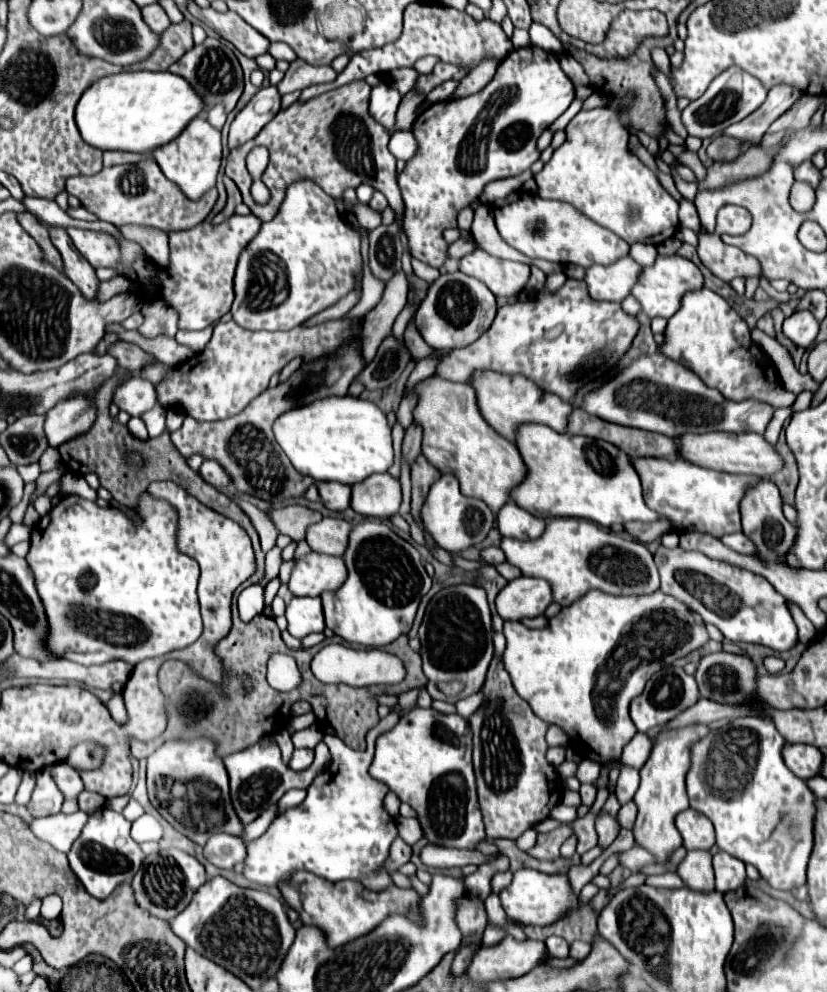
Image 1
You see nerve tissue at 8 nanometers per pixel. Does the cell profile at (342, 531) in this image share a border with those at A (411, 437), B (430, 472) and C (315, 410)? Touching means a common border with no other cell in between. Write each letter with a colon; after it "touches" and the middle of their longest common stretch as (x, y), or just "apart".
A: apart
B: apart
C: apart

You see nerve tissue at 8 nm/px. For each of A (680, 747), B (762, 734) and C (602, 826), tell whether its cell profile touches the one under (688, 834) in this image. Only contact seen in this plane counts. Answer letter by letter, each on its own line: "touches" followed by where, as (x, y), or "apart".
A: touches (676, 826)
B: touches (708, 819)
C: apart

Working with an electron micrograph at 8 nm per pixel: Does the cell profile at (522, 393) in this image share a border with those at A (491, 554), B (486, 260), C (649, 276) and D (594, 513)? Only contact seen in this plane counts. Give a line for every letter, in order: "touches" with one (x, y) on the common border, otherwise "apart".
A: apart
B: apart
C: apart
D: touches (537, 423)

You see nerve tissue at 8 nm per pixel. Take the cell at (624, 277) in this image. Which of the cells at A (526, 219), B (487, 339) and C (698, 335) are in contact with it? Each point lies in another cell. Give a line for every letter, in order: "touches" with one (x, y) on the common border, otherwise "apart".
A: touches (609, 263)
B: touches (597, 299)
C: apart

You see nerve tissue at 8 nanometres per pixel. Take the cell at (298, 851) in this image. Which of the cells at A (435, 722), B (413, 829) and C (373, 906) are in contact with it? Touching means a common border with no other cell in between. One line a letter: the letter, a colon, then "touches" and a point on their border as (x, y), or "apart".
A: touches (373, 757)
B: touches (397, 827)
C: touches (332, 881)

